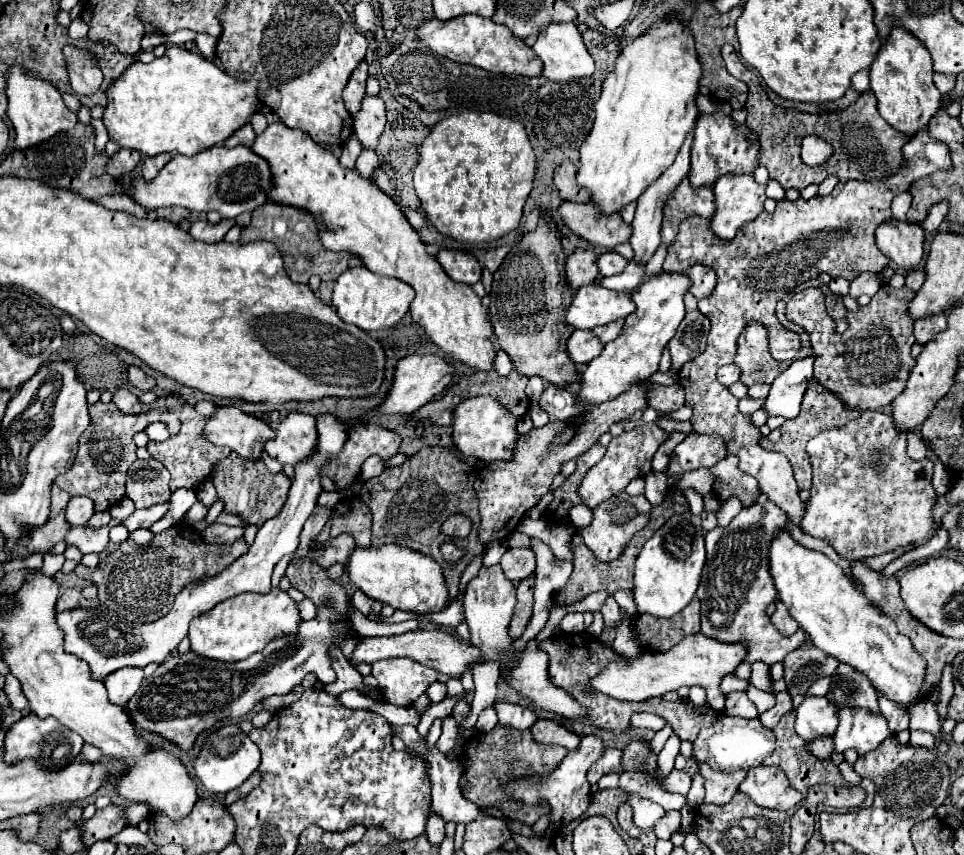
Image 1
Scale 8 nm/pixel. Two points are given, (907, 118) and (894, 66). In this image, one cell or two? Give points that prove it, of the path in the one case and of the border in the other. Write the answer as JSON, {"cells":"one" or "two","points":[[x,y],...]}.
{"cells":"one","points":[[910,106],[910,76]]}

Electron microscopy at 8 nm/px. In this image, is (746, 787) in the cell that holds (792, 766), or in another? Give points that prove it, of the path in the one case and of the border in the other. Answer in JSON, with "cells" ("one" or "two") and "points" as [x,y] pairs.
{"cells":"two","points":[[762,764],[780,767],[786,774],[790,785],[804,797]]}

